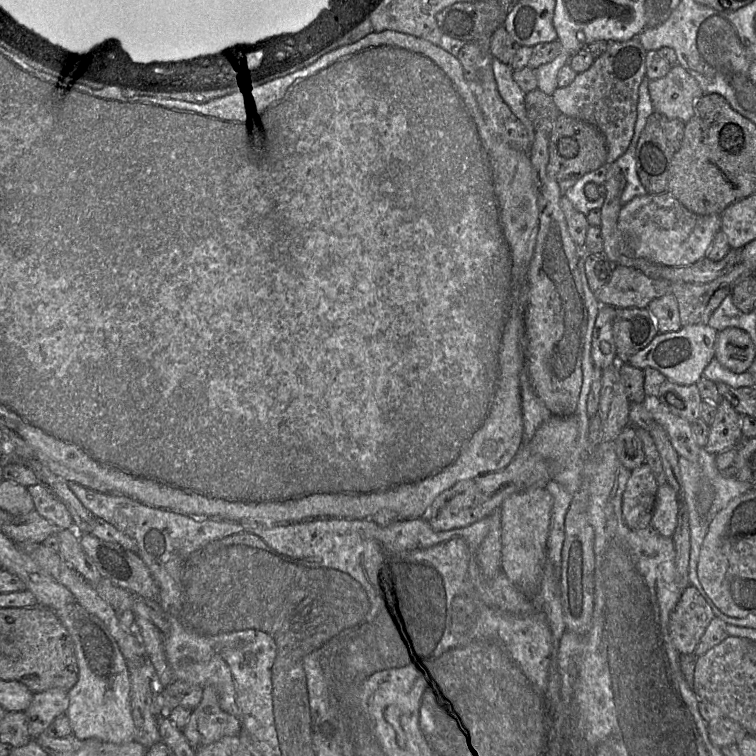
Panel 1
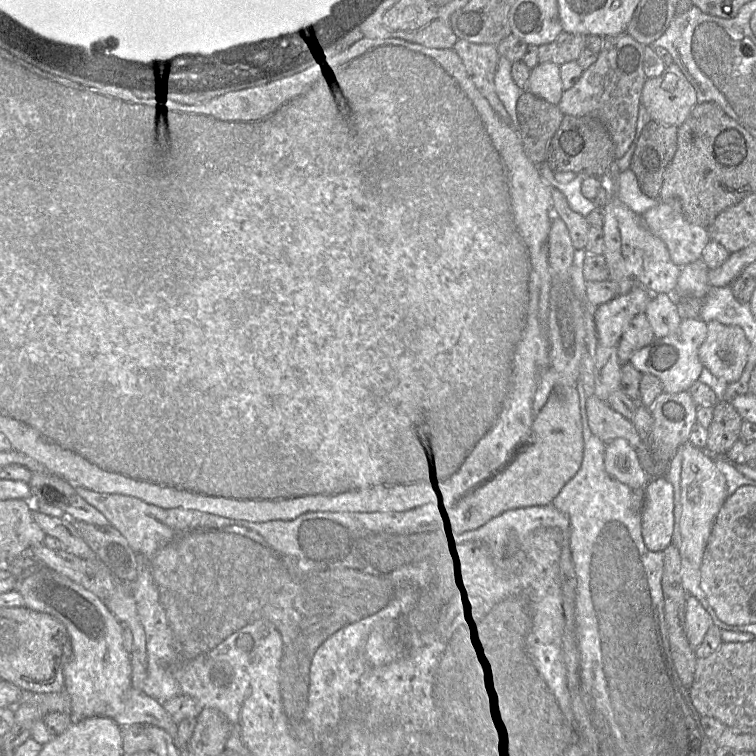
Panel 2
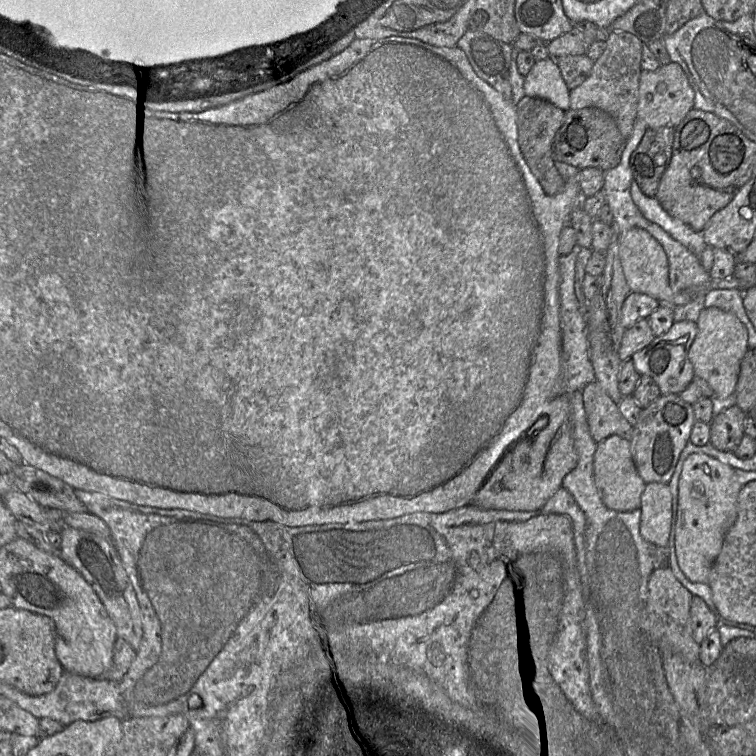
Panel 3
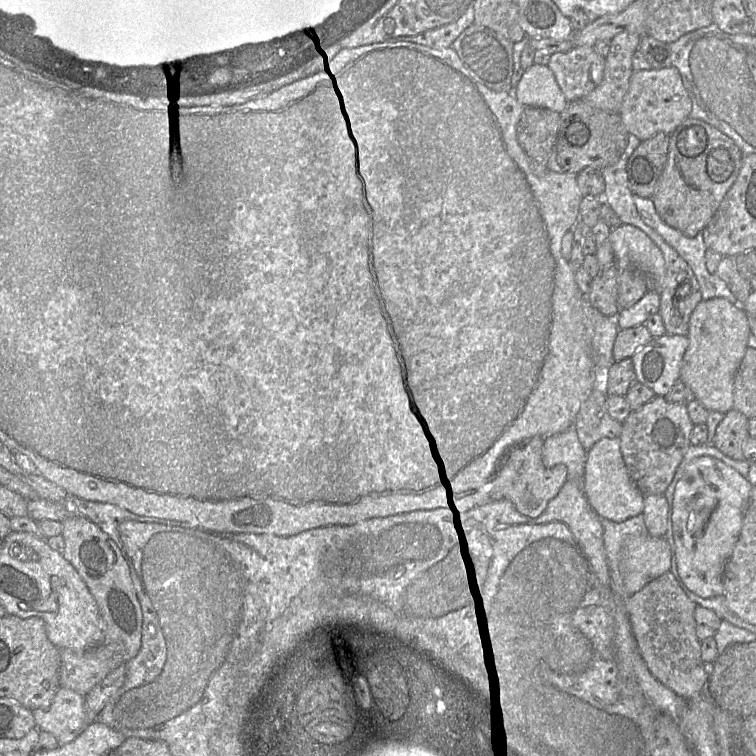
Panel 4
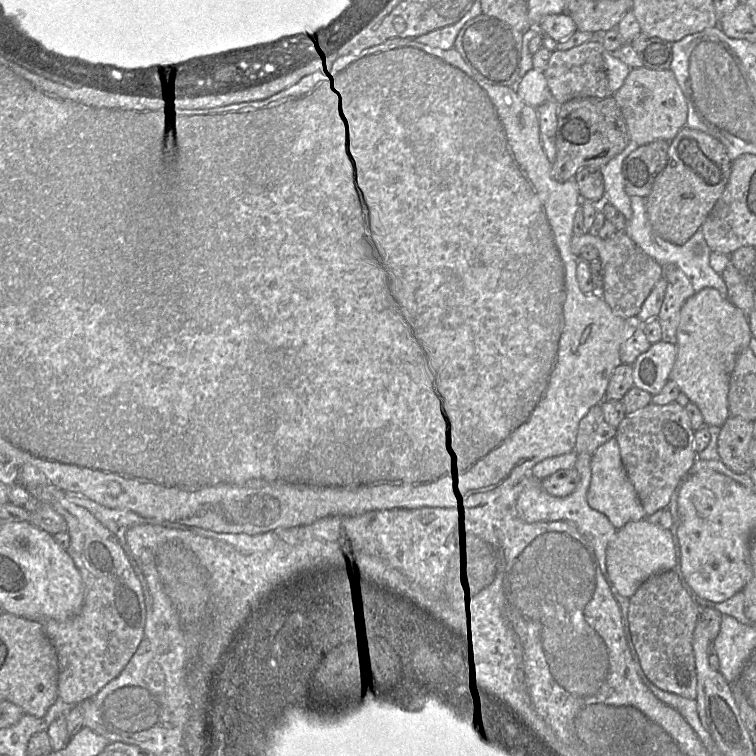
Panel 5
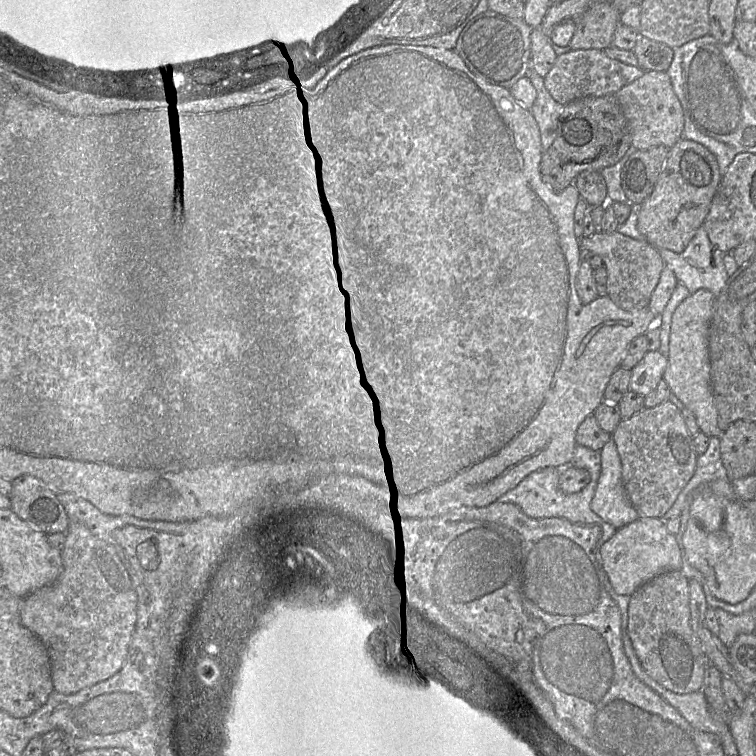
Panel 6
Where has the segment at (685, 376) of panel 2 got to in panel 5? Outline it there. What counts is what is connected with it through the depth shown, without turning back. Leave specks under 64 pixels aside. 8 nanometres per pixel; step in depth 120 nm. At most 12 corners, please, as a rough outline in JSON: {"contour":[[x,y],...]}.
{"contour":[[652,344],[633,364],[634,386],[659,394],[670,380],[676,344]]}

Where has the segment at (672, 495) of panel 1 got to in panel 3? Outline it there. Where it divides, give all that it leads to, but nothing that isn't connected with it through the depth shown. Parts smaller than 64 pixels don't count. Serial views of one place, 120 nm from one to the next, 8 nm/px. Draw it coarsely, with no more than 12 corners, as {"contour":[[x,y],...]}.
{"contour":[[668,484],[641,495],[640,534],[666,549],[672,518]]}

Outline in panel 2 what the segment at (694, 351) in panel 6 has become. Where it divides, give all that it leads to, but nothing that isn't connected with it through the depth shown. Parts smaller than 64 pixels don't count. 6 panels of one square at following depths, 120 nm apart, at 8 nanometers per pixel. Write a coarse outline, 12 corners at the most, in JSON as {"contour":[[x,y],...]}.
{"contour":[[716,320],[698,350],[703,367],[729,384],[750,351],[744,330]]}

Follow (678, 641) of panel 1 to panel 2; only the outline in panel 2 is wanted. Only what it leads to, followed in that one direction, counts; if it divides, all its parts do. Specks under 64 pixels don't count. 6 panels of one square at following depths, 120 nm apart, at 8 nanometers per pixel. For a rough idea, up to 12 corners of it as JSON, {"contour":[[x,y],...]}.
{"contour":[[688,594],[685,629],[693,650],[713,620],[696,597]]}

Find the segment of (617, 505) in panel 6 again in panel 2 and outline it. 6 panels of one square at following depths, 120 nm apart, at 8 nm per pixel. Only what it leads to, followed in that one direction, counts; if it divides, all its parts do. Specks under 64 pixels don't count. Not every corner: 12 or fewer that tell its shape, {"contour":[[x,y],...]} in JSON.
{"contour":[[621,437],[606,443],[604,465],[632,490],[651,479]]}

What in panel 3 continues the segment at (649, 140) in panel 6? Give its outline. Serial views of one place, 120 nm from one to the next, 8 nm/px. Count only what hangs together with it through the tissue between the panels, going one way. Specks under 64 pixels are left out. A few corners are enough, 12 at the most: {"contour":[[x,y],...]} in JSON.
{"contour":[[675,62],[642,70],[637,119],[676,127],[695,93]]}

